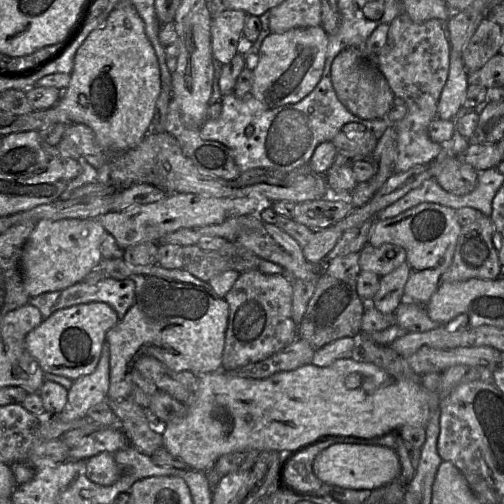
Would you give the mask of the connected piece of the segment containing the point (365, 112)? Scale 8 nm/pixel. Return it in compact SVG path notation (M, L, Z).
M356 47L342 50L333 60L331 80L340 103L353 115L364 120L386 119L395 98L379 68L368 61Z

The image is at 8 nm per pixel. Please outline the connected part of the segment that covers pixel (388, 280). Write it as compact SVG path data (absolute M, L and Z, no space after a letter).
M402 263L391 273L380 277L380 286L368 306L383 314L395 313L397 307L404 301L404 287L408 279L409 268Z

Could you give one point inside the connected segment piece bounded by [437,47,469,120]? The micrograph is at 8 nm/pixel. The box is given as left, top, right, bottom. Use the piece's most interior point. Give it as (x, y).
(453, 95)

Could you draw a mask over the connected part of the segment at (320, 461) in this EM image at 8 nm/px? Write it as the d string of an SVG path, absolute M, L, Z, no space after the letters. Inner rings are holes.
M338 443L321 451L313 460L312 469L316 477L326 484L373 490L395 480L401 472L401 465L396 452L388 447Z

